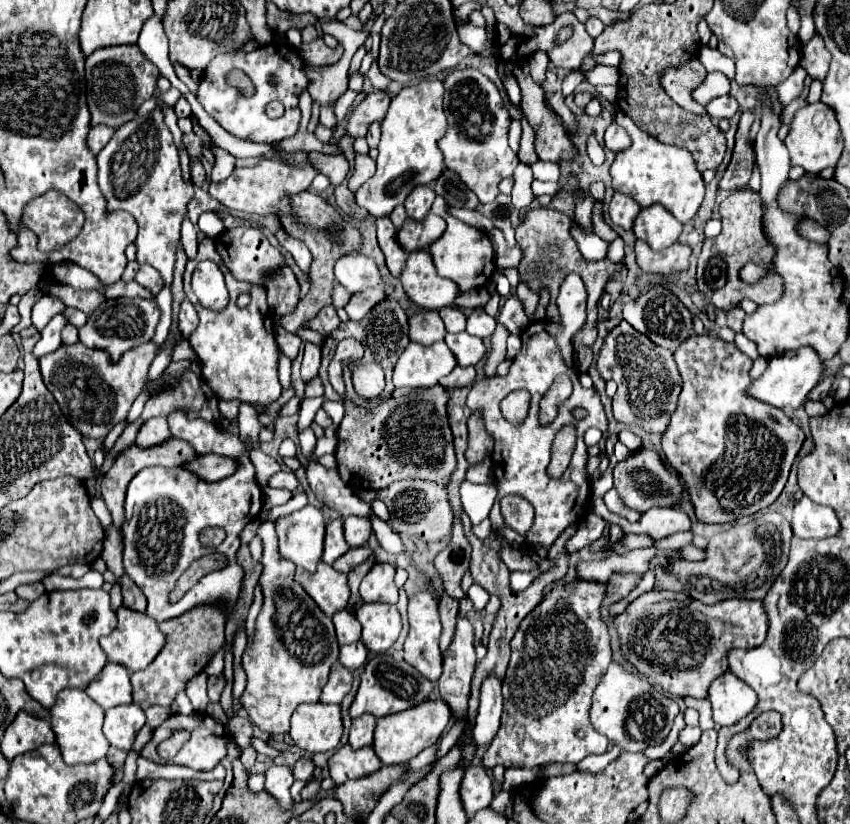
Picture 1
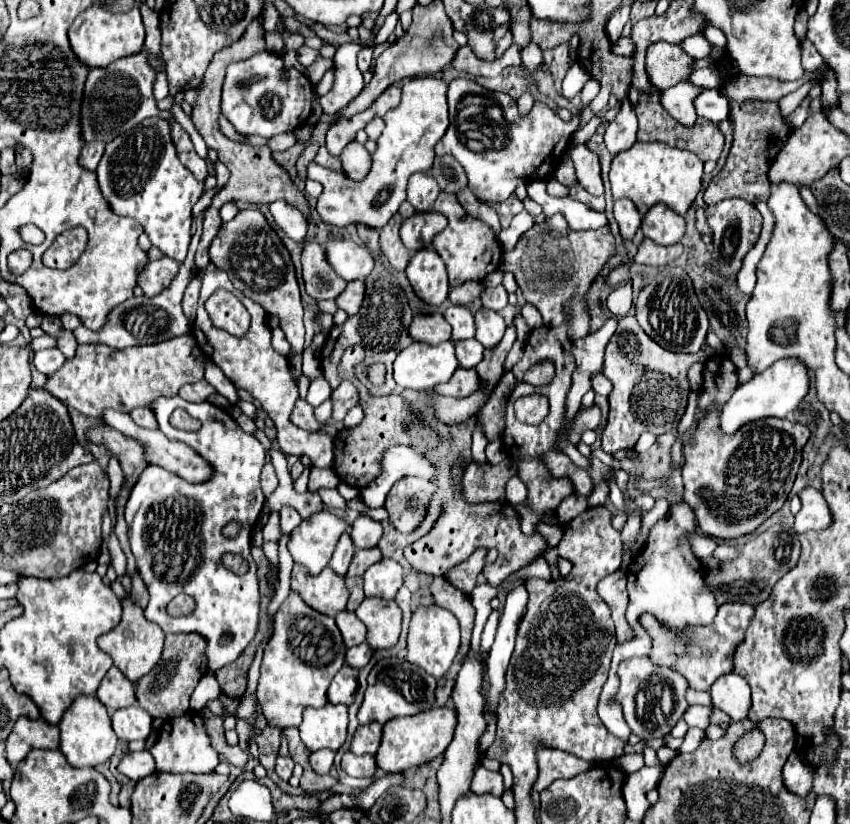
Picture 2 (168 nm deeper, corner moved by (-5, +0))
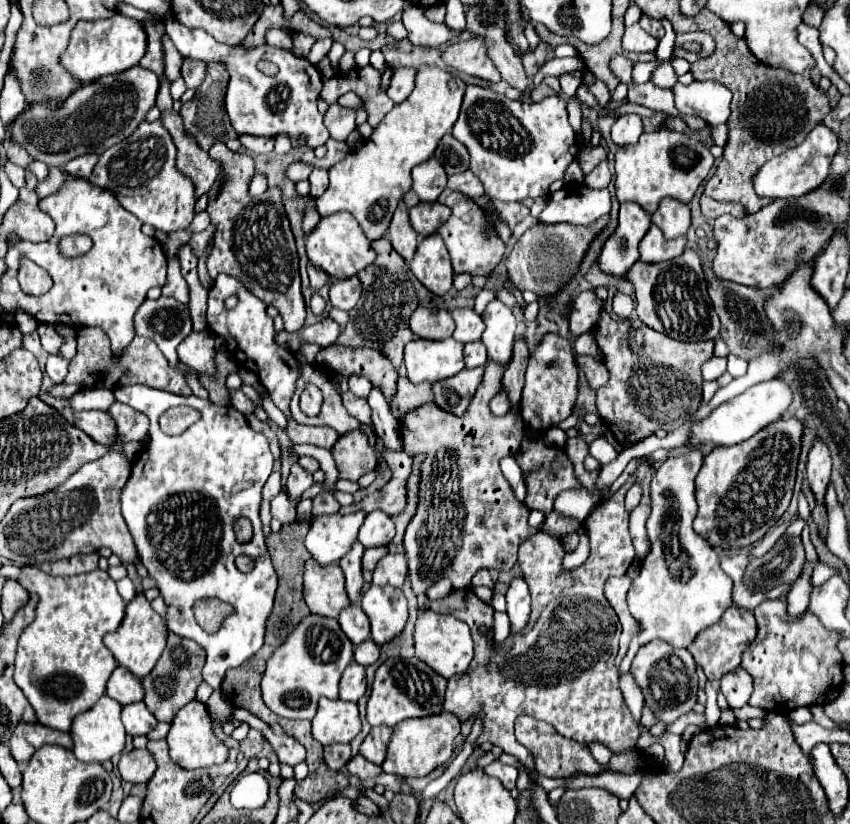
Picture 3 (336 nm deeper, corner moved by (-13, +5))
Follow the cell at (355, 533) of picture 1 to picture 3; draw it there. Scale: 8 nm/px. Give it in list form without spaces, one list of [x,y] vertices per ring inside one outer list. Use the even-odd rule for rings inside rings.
[[[372,511],[366,515],[366,519],[360,527],[358,541],[368,549],[368,547],[388,545],[392,541],[392,537],[394,537],[392,519],[382,511]]]

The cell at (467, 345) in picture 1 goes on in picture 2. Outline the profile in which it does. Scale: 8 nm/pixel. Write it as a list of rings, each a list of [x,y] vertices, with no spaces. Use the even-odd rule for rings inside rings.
[[[474,338],[456,342],[456,358],[462,368],[476,368],[478,362],[482,360],[482,352],[484,352],[484,346]]]

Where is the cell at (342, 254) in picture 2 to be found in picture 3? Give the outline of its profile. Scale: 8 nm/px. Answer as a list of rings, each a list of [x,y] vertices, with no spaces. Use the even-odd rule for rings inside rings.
[[[348,211],[332,213],[320,219],[320,223],[306,235],[306,255],[312,267],[322,269],[332,279],[350,279],[374,261],[374,249],[370,247],[370,241]]]

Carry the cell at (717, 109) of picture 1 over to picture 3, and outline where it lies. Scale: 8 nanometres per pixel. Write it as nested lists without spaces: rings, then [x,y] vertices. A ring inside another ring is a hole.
[[[692,81],[690,85],[676,83],[672,87],[676,109],[682,115],[702,117],[708,125],[726,123],[730,117],[730,91],[714,81]]]

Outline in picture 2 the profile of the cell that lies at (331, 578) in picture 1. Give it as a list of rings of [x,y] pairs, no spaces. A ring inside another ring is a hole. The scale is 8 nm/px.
[[[294,564],[292,588],[300,592],[302,600],[310,608],[326,616],[336,616],[336,612],[346,610],[346,602],[350,596],[344,578],[330,568],[324,568],[318,576],[312,576],[304,566]]]

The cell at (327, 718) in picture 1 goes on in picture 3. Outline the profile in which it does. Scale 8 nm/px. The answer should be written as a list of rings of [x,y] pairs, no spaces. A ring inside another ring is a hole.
[[[322,699],[312,719],[312,735],[322,745],[350,743],[362,729],[358,705],[350,701]]]

